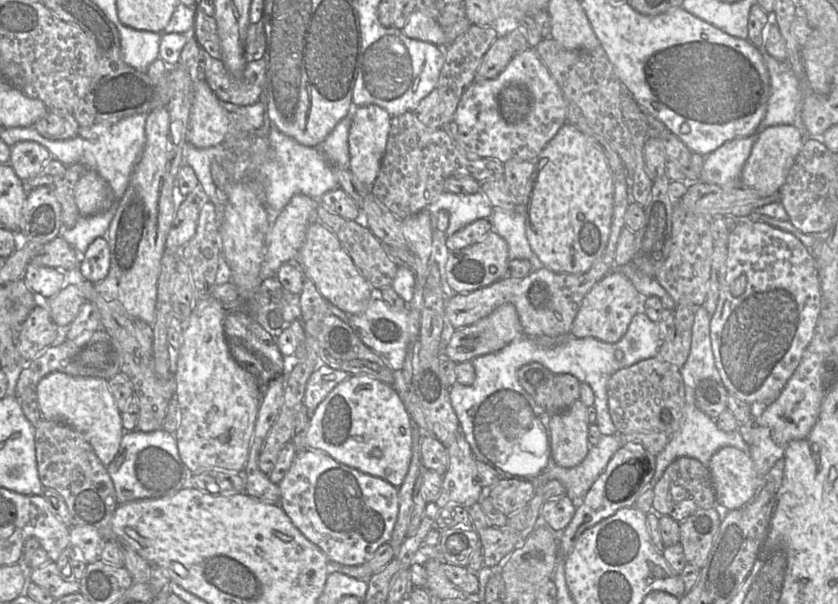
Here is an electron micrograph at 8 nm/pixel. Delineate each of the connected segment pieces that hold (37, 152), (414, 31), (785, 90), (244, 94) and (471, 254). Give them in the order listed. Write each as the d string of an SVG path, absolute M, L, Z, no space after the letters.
M19 141L11 147L11 166L22 181L37 175L51 158L49 150L35 141Z
M415 9L401 29L411 39L428 42L437 47L446 46L446 38L440 25L429 14Z
M760 47L770 77L770 95L766 114L755 133L770 126L793 124L795 116L800 114L804 97L800 83L788 61L779 61Z
M202 50L200 68L220 102L236 105L254 104L264 90L266 62L263 58L247 62L242 77L234 79L222 60L215 59Z
M489 231L482 240L463 249L450 251L446 261L446 282L456 293L471 292L503 278L509 262L508 245L496 232Z

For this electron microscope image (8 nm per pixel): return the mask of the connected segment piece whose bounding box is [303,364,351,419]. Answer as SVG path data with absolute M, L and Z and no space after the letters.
M326 364L316 369L308 379L304 395L309 419L317 406L327 397L336 385L347 379L351 374L329 367Z

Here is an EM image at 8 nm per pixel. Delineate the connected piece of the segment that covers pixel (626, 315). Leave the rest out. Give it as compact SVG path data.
M610 271L582 299L570 334L576 338L592 337L606 343L616 343L626 333L632 317L639 311L643 312L643 300L644 297L624 274Z

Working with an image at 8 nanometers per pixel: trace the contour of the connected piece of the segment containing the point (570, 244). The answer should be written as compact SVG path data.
M566 122L534 160L534 170L526 186L526 237L540 265L557 273L588 271L603 253L609 238L613 195L613 173L601 148Z

